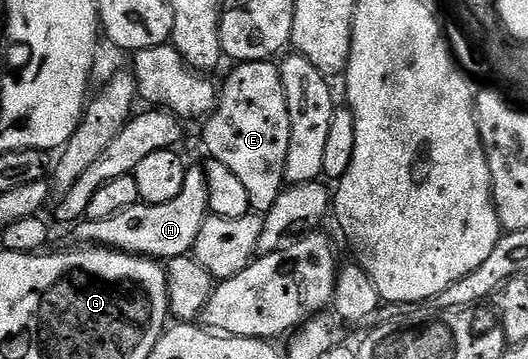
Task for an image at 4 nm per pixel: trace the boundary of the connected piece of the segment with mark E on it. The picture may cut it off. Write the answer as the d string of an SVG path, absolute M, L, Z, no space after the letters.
M255 60L254 62L240 62L224 84L219 85L216 98L216 109L211 116L203 121L204 148L211 159L222 162L230 174L237 176L246 186L246 194L250 194L252 212L263 214L269 212L278 202L281 192L286 185L286 153L290 151L290 110L286 110L286 90L282 90L282 78L279 67L272 60Z

